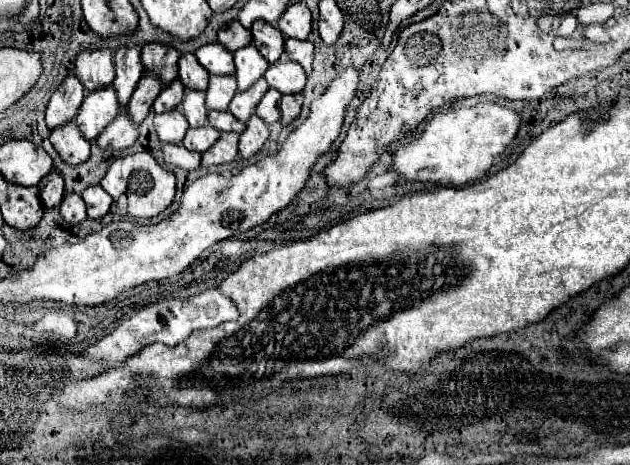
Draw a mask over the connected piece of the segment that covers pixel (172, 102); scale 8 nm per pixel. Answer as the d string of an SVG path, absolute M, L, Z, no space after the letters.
M174 79L174 81L172 81L170 85L166 85L166 87L162 89L162 93L156 97L152 109L154 109L156 113L170 111L170 109L174 109L174 107L182 101L182 95L184 95L184 85L182 85L178 79Z

